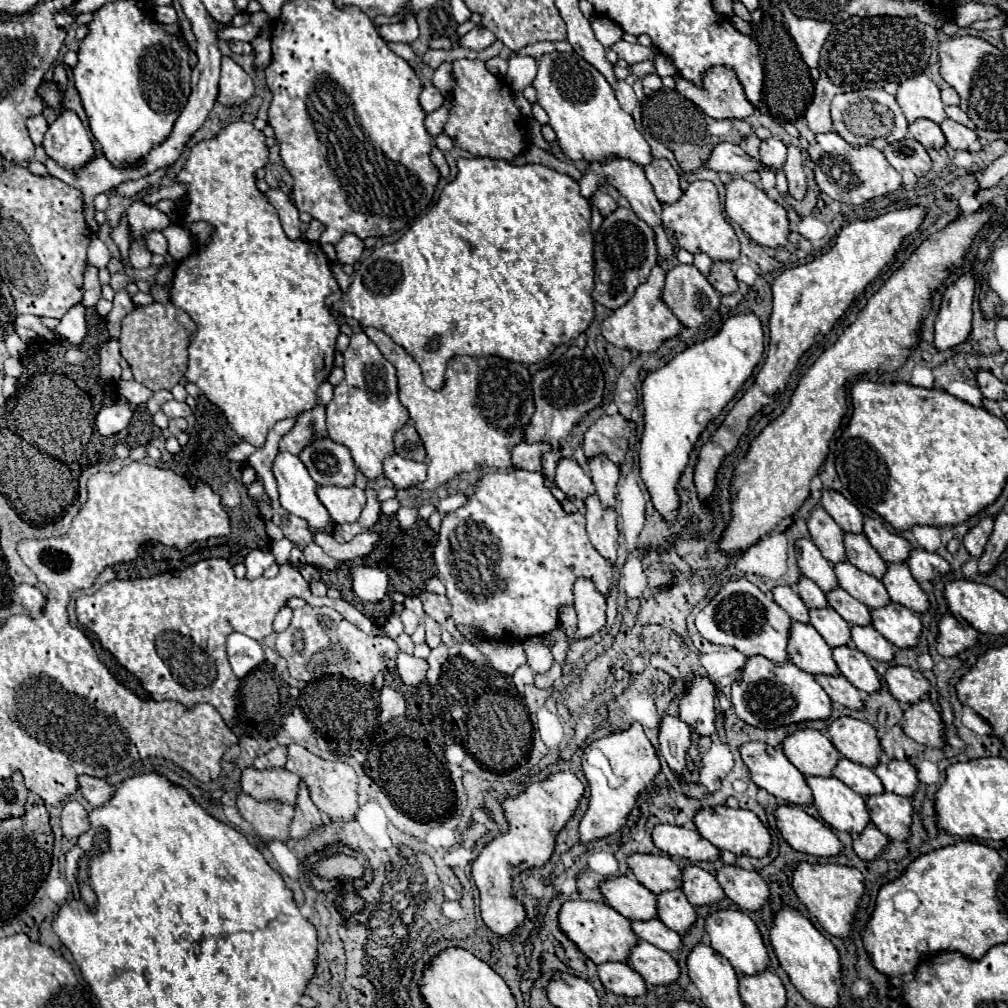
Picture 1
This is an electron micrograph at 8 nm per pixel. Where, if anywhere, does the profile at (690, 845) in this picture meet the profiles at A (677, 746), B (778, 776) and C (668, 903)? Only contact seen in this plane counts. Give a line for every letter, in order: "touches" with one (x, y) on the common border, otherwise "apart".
A: apart
B: apart
C: apart

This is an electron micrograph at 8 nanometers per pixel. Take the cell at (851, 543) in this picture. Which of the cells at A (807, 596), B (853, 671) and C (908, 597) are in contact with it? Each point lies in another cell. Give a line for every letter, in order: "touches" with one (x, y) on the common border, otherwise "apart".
A: apart
B: apart
C: touches (884, 571)

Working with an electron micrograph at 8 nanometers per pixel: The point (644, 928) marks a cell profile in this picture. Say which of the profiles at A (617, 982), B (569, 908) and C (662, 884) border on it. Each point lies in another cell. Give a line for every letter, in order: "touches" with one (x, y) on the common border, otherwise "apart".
A: apart
B: touches (633, 931)
C: apart

